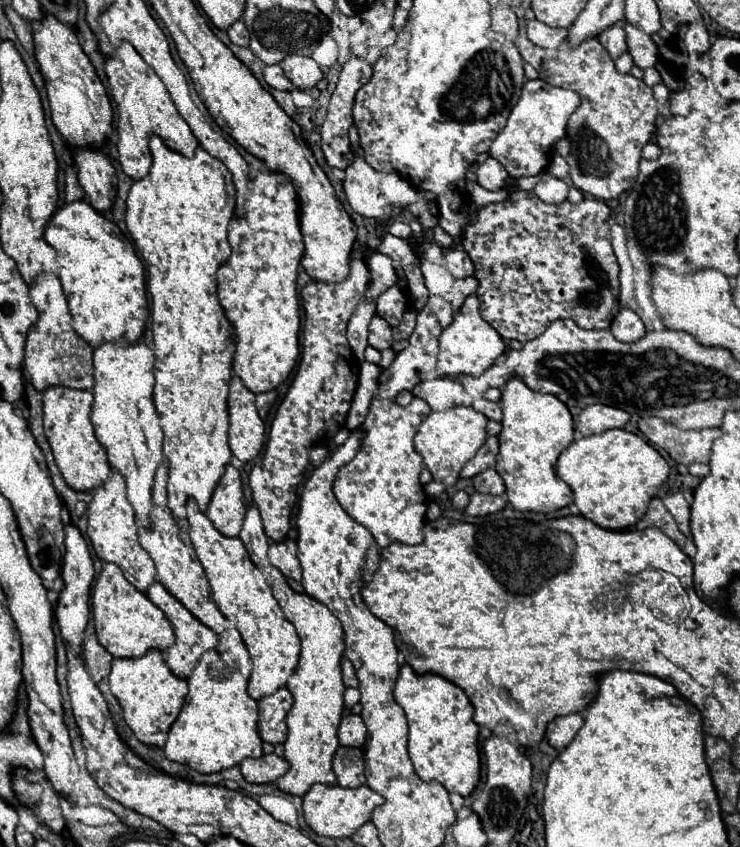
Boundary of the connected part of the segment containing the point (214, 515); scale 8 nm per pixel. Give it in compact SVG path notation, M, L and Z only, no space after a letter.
M229 463L211 495L205 515L211 519L215 529L219 529L223 535L235 537L241 531L245 513L247 513L247 509L243 505L241 475L239 475L237 467L233 463Z

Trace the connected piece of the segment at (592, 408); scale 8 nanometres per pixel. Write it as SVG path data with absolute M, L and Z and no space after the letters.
M593 403L581 411L581 415L575 421L575 429L581 435L595 435L595 433L603 433L615 427L625 427L627 421L629 421L627 411L609 407L603 403Z

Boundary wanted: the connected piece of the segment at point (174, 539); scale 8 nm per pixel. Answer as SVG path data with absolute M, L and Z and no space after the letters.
M163 461L155 475L155 487L153 487L153 509L151 509L151 525L139 527L139 545L151 555L157 571L157 581L177 599L181 601L203 625L211 627L217 633L223 633L229 629L229 621L223 615L223 611L213 601L213 593L209 587L209 581L205 577L205 571L201 563L197 561L197 555L193 551L191 539L187 531L181 531L177 527L177 519L173 519L173 511L167 507L167 463Z

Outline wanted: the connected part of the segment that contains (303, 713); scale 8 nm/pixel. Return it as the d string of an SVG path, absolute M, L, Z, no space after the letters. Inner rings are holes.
M267 561L259 565L261 571L271 581L273 597L281 605L283 615L293 621L297 635L301 639L301 655L297 671L287 679L287 689L293 695L293 707L287 721L287 741L285 741L285 759L289 761L289 771L277 779L277 787L283 793L305 795L313 783L335 785L337 775L331 767L335 749L339 747L337 727L343 715L343 679L341 679L341 657L345 651L343 629L339 619L319 601L305 593L293 591L281 571L271 567Z

